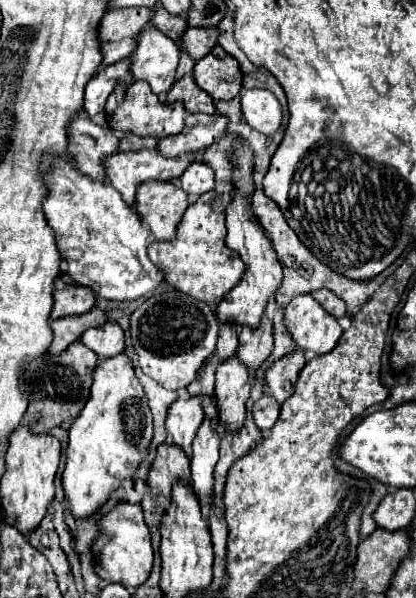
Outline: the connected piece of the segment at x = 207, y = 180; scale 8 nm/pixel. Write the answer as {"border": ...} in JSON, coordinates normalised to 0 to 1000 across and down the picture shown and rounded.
{"border":[[[486,269],[462,273],[462,279],[452,279],[452,286],[442,286],[433,296],[433,309],[452,326],[490,326],[495,319],[514,316],[514,286]]]}

